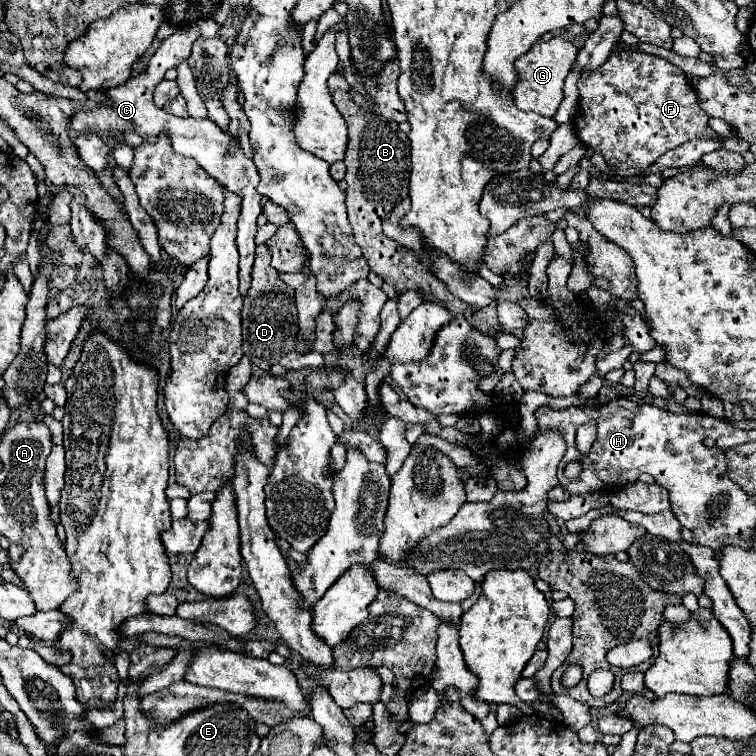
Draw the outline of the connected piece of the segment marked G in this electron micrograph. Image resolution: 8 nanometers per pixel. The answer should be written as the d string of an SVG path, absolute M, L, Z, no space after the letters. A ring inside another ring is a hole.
M564 36L552 38L548 42L544 42L544 40L536 42L524 56L520 56L516 60L516 70L520 74L520 80L514 90L514 104L526 112L554 116L564 98L562 96L564 80L572 68L572 62L576 60L576 54L578 54L578 48Z

